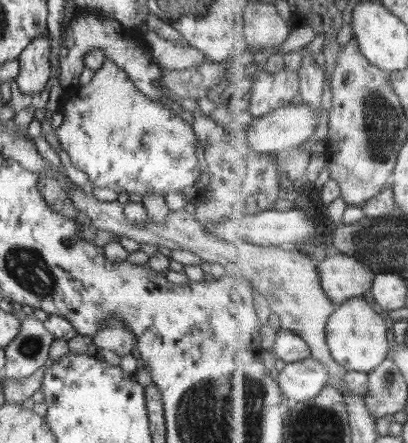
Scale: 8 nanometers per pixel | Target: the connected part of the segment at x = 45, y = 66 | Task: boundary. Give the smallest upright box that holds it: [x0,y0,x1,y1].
[16,35,51,95]

